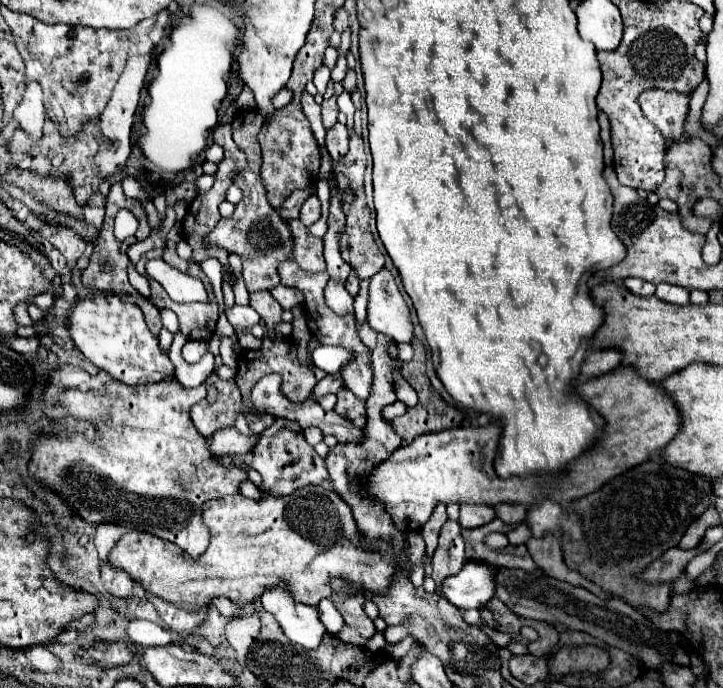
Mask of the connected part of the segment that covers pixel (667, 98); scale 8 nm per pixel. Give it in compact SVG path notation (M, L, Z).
M648 88L638 96L638 104L644 116L662 132L666 144L676 144L690 138L684 132L690 112L690 94Z

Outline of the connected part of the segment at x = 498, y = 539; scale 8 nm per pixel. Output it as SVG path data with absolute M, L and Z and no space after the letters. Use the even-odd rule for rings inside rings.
M495 532L485 538L485 543L492 549L503 549L509 545L508 538L505 534Z

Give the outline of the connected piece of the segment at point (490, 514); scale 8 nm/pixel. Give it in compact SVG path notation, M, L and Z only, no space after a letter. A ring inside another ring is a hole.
M464 504L464 506L460 506L460 520L458 522L462 528L478 528L478 526L488 524L494 518L496 518L496 512L490 506Z

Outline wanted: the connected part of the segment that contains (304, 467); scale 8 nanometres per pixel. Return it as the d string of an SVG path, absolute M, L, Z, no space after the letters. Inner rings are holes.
M276 418L274 424L260 434L260 440L252 452L252 468L260 472L260 476L264 478L264 488L272 496L292 494L302 486L322 484L324 480L328 480L324 458L320 458L314 446L310 446L304 440L302 428L292 420L282 420L282 418Z

